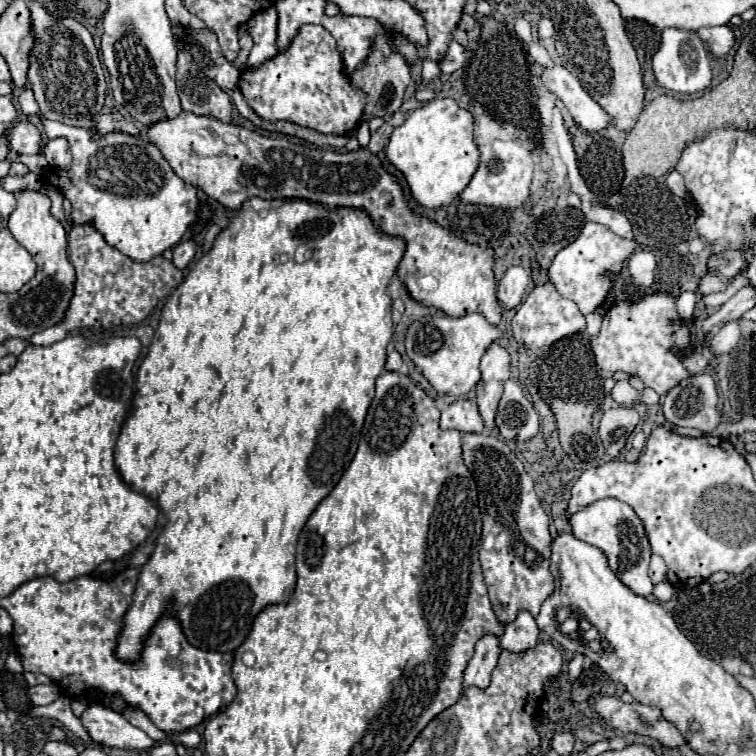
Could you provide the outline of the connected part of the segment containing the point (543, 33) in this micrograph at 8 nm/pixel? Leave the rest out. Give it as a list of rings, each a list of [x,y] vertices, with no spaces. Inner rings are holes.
[[[546,18],[538,20],[538,30],[536,30],[538,40],[550,38],[550,36],[554,36],[554,34],[556,34],[556,30],[554,30],[554,22],[552,22],[552,20],[546,20]]]

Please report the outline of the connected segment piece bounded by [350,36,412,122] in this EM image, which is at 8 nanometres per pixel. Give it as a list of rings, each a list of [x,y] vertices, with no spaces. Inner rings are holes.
[[[376,36],[372,54],[368,56],[366,64],[350,76],[350,86],[360,90],[366,96],[362,122],[368,122],[372,118],[390,118],[402,106],[404,92],[406,92],[410,80],[412,78],[410,78],[410,70],[408,70],[406,62],[392,50],[392,46],[388,46],[384,36]]]

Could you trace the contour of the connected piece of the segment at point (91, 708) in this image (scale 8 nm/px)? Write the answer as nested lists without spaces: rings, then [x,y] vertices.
[[[100,702],[88,704],[80,716],[80,722],[88,736],[104,746],[116,746],[122,750],[146,750],[154,746],[154,740],[146,732],[132,726],[120,712]]]

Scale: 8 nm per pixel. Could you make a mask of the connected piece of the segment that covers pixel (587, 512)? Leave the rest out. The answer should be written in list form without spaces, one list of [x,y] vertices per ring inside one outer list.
[[[604,498],[600,502],[588,504],[582,510],[574,512],[568,518],[568,524],[572,526],[572,534],[600,550],[606,552],[612,570],[618,574],[618,578],[636,594],[648,596],[652,594],[654,584],[648,578],[648,562],[650,562],[650,544],[646,538],[646,530],[642,520],[636,516],[636,512],[616,498]]]

